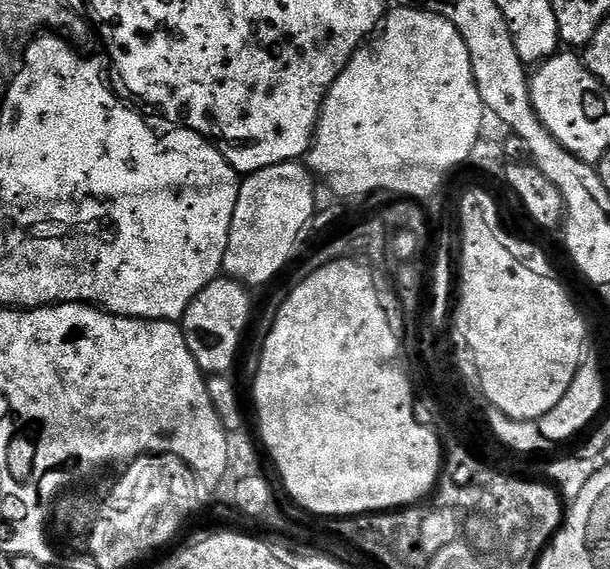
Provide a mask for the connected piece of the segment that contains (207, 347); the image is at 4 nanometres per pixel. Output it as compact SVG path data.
M218 277L190 301L182 320L182 330L186 345L205 376L228 375L235 368L250 327L248 318L252 315L252 299L248 295L251 295L249 288L243 283Z

